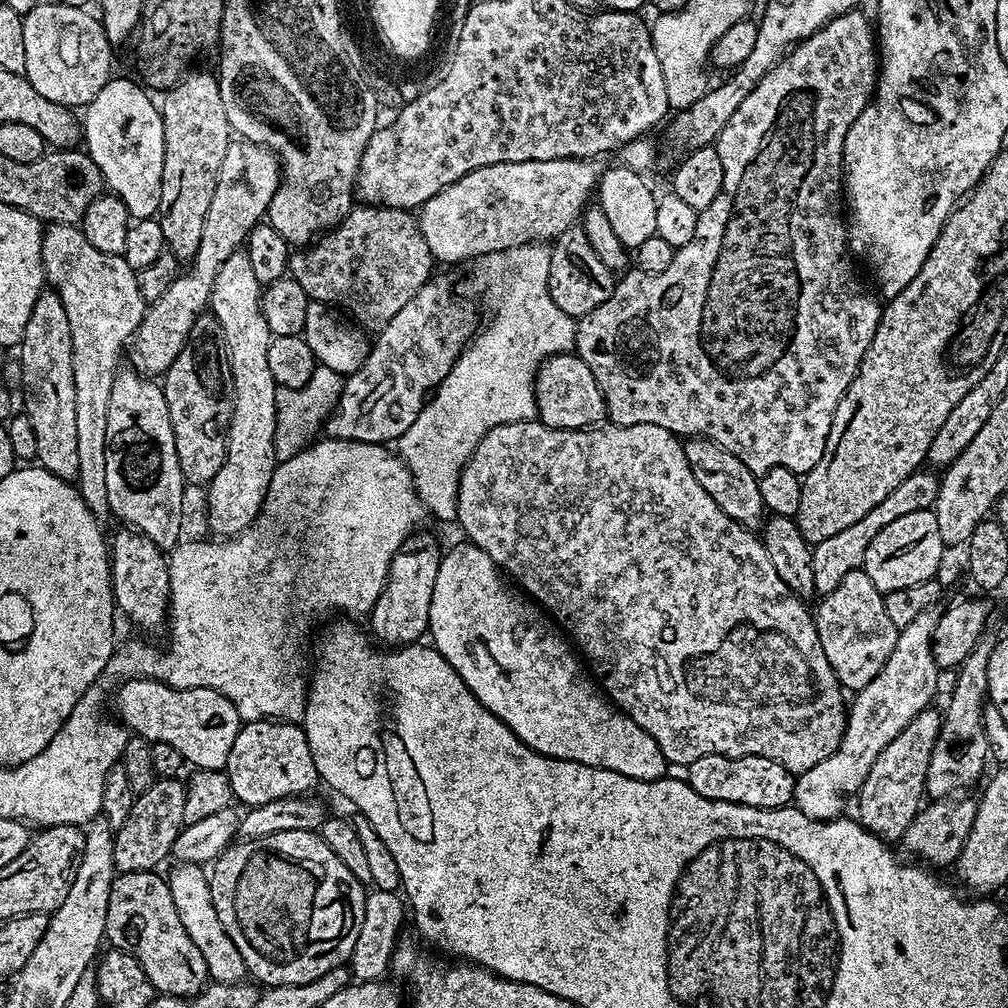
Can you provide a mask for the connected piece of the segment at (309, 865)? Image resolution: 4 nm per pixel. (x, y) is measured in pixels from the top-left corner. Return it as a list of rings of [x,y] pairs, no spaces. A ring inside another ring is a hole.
[[[282,830],[274,834],[266,834],[266,838],[261,840],[241,839],[225,848],[220,857],[215,860],[208,885],[210,894],[214,898],[214,910],[218,910],[218,922],[222,922],[224,932],[230,934],[230,942],[234,942],[234,946],[238,946],[238,954],[242,954],[242,962],[246,962],[248,976],[253,981],[264,986],[306,984],[314,982],[316,978],[322,978],[322,974],[347,965],[351,961],[354,942],[358,942],[358,934],[362,930],[362,918],[366,914],[368,892],[365,881],[354,878],[354,874],[350,874],[349,867],[338,858],[338,854],[334,854],[334,850],[330,850],[330,846],[326,846],[319,831]]]

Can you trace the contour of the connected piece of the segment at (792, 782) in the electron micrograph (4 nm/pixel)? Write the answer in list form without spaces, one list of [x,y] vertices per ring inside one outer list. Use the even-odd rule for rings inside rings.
[[[703,756],[687,765],[686,783],[702,798],[721,800],[731,804],[745,804],[751,808],[783,808],[793,803],[796,794],[796,776],[778,762],[761,756]]]

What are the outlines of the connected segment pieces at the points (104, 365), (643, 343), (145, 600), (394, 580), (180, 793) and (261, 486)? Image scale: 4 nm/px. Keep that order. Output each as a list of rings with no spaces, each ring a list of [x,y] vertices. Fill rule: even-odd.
[[[48,224],[43,229],[41,238],[41,262],[44,268],[44,275],[47,283],[50,285],[51,291],[58,294],[58,298],[62,298],[62,306],[66,306],[66,322],[70,322],[70,338],[72,339],[72,361],[74,362],[74,411],[76,411],[78,425],[78,474],[75,483],[78,485],[80,497],[86,502],[86,506],[96,515],[96,519],[104,522],[109,519],[108,499],[106,498],[106,414],[110,414],[110,390],[116,381],[118,365],[120,360],[120,351],[125,351],[126,345],[135,337],[136,328],[142,322],[146,311],[146,305],[142,294],[138,290],[138,282],[136,281],[137,269],[128,265],[123,255],[106,254],[100,250],[90,246],[90,242],[86,240],[81,229],[74,224]]]
[[[860,10],[844,12],[841,16],[833,18],[826,27],[819,28],[813,36],[808,36],[805,40],[800,41],[784,59],[779,60],[760,79],[758,86],[754,86],[754,90],[750,90],[750,94],[746,94],[746,99],[743,100],[742,106],[738,106],[738,110],[734,110],[734,114],[728,119],[726,126],[720,131],[720,135],[714,141],[718,158],[722,158],[722,174],[724,175],[722,178],[722,190],[718,190],[718,198],[714,198],[714,202],[710,202],[710,206],[699,209],[700,217],[698,218],[698,226],[694,226],[694,238],[690,242],[686,242],[686,246],[675,249],[672,264],[668,269],[662,270],[661,273],[646,273],[641,270],[625,271],[615,281],[610,298],[606,298],[606,302],[602,302],[602,306],[598,306],[598,310],[590,310],[590,314],[579,317],[576,326],[576,347],[574,352],[575,355],[582,358],[582,362],[586,362],[586,366],[590,366],[590,370],[594,374],[594,382],[598,382],[598,390],[602,390],[604,410],[607,419],[611,423],[621,424],[622,426],[653,424],[654,426],[662,426],[681,438],[712,440],[718,446],[730,450],[730,454],[734,454],[734,458],[738,458],[750,471],[757,474],[763,474],[775,468],[785,468],[797,474],[807,474],[811,468],[818,466],[818,462],[822,458],[822,450],[826,450],[826,438],[830,434],[830,426],[834,422],[834,410],[838,410],[838,402],[842,402],[850,382],[858,374],[866,350],[870,346],[870,342],[880,325],[880,314],[882,311],[881,301],[875,295],[872,297],[864,289],[863,282],[856,277],[856,268],[852,265],[854,260],[850,255],[848,247],[850,228],[846,223],[846,204],[842,199],[842,173],[844,172],[844,143],[846,142],[846,134],[850,130],[850,126],[854,126],[858,114],[862,114],[864,107],[872,100],[878,79],[878,40],[874,32],[872,36],[872,28],[874,28],[873,21],[864,18]]]
[[[120,530],[110,540],[110,567],[112,570],[112,599],[115,607],[133,624],[144,632],[156,632],[165,627],[168,620],[170,598],[170,574],[168,558],[150,538],[131,530]]]
[[[416,530],[405,541],[389,564],[388,579],[381,596],[374,602],[370,613],[370,632],[384,646],[415,644],[420,635],[428,632],[430,622],[430,598],[434,598],[434,581],[438,579],[438,566],[442,547],[428,532]]]
[[[160,778],[150,790],[137,795],[130,818],[115,833],[116,851],[121,865],[129,872],[159,869],[164,859],[172,856],[172,847],[185,826],[186,784],[180,778]]]
[[[247,251],[230,254],[214,277],[210,301],[211,315],[216,317],[220,327],[222,348],[228,351],[226,363],[232,371],[232,417],[226,429],[226,458],[218,474],[214,474],[206,486],[208,528],[216,538],[234,537],[254,522],[278,463],[275,456],[275,394],[278,385],[270,374],[267,358],[273,334],[260,308],[261,295],[262,285],[250,266]]]

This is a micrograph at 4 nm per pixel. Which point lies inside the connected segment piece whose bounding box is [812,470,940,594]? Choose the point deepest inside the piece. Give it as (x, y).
(833, 559)

